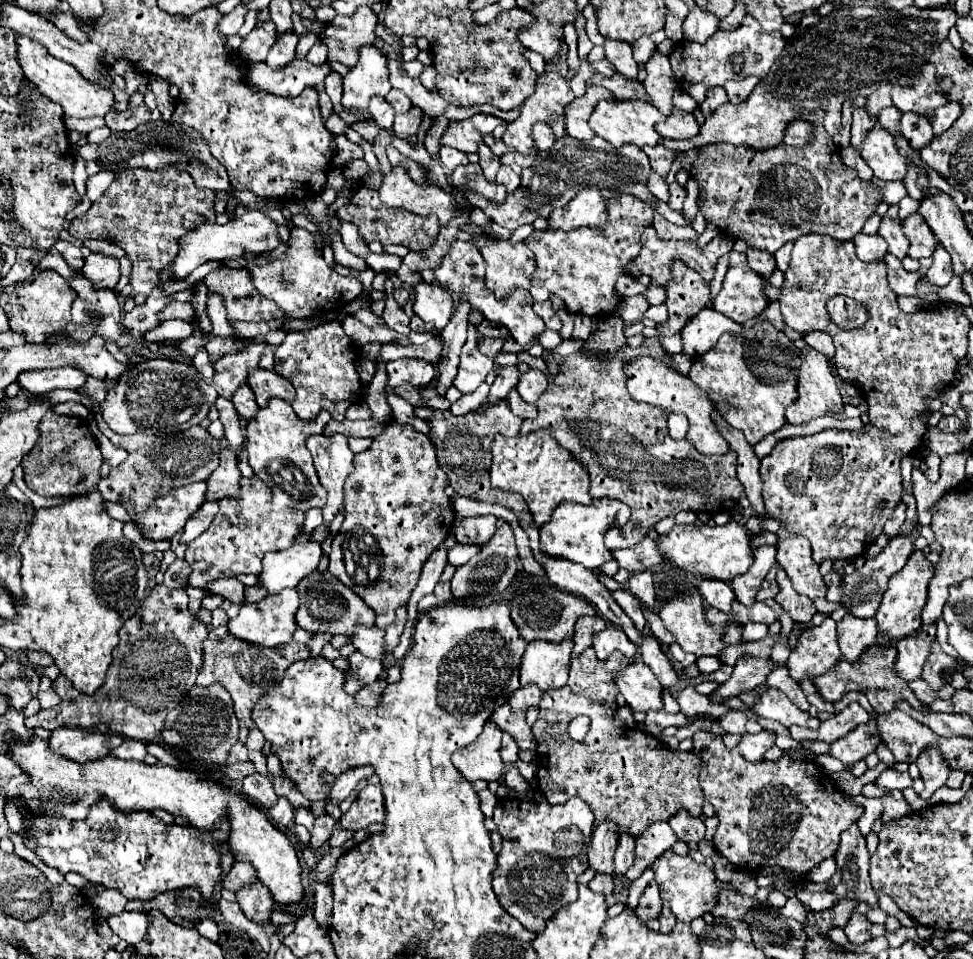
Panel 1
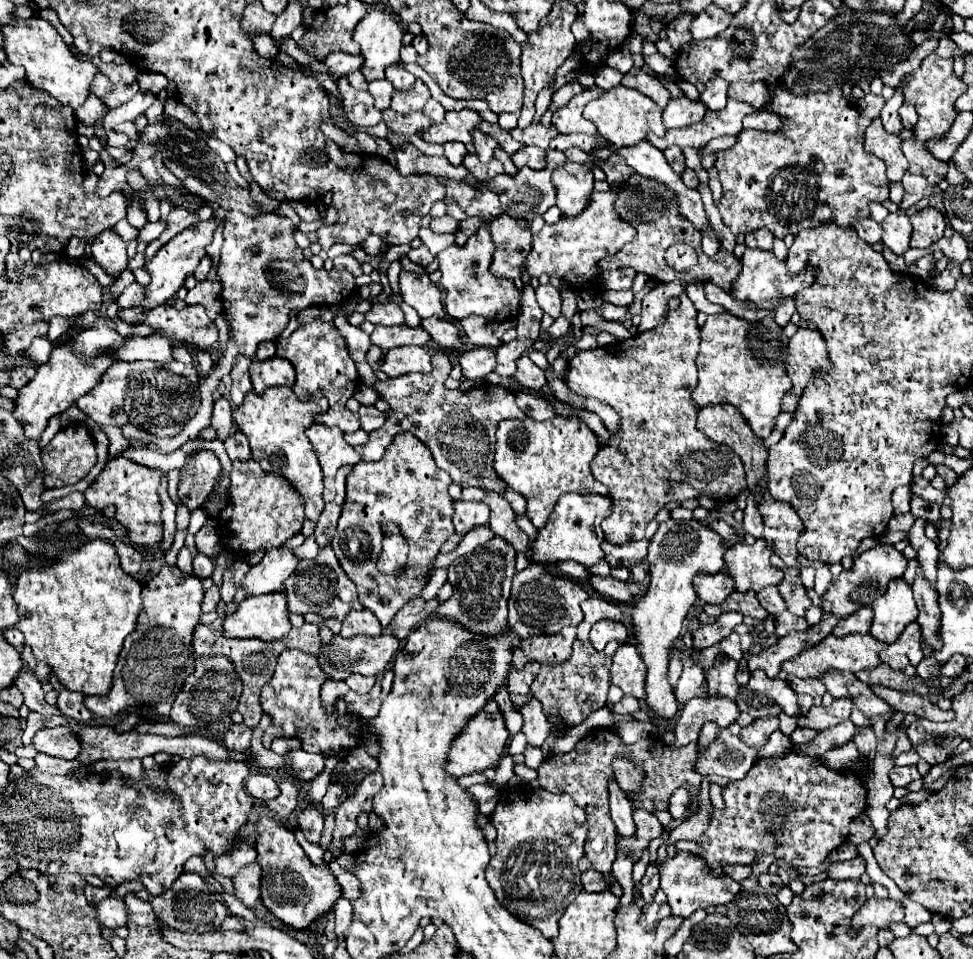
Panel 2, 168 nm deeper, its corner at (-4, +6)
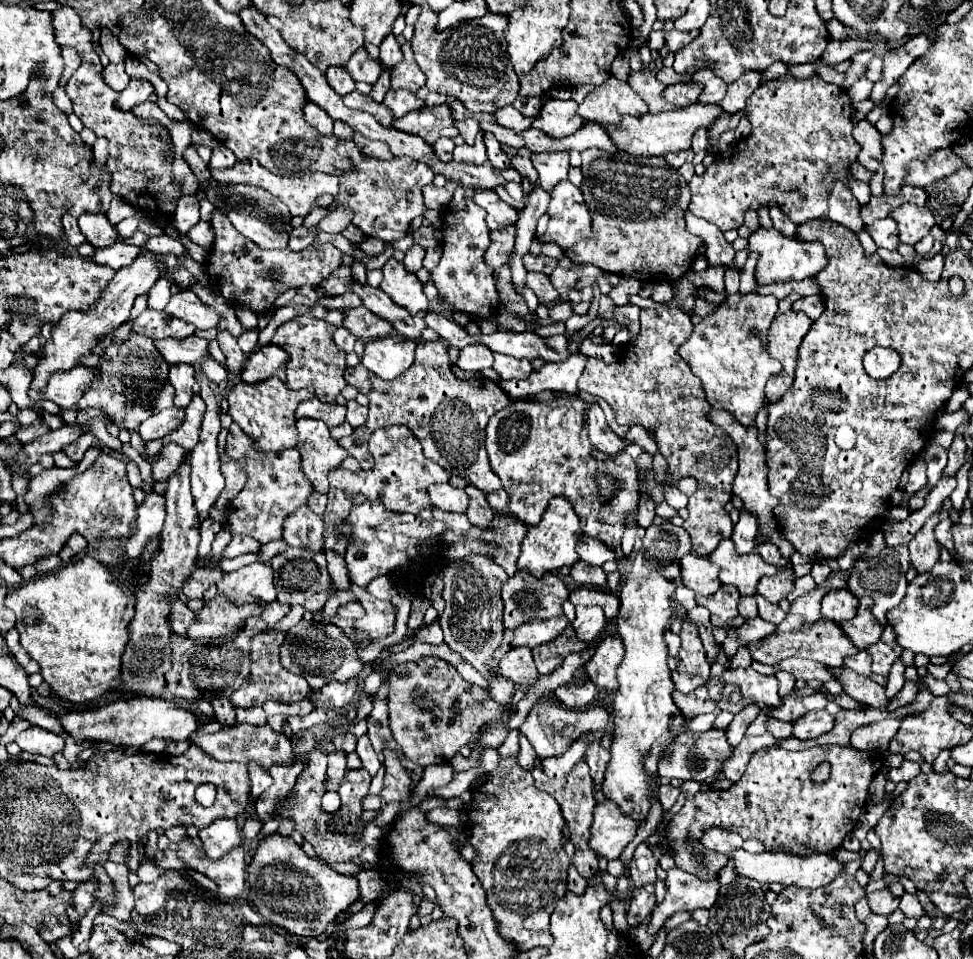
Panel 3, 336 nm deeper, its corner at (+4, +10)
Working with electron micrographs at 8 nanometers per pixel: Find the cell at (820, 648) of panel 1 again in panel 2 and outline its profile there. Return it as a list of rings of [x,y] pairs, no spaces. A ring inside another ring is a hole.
[[[787,610],[781,612],[781,614],[773,614],[773,620],[775,620],[775,634],[777,636],[783,636],[783,634],[787,634],[791,630],[805,632],[809,628],[807,622],[805,622],[805,618],[797,618],[797,616],[789,614]]]

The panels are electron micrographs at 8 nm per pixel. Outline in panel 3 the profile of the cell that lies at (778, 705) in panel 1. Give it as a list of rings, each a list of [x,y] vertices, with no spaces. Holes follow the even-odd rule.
[[[733,668],[721,676],[709,678],[709,696],[721,710],[737,714],[749,704],[781,706],[779,682],[775,676],[763,676],[749,668]]]

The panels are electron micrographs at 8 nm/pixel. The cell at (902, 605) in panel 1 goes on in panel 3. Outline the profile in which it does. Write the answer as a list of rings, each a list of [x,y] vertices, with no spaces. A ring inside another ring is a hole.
[[[865,596],[863,600],[859,600],[857,616],[853,620],[841,624],[841,628],[845,628],[845,632],[849,632],[849,636],[853,636],[853,642],[861,650],[869,648],[871,644],[877,644],[877,640],[883,634],[883,624],[873,616],[871,608],[873,608],[873,600],[869,596]]]

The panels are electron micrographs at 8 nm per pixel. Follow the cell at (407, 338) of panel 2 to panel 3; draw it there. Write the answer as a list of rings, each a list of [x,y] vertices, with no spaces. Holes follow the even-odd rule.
[[[359,306],[353,310],[345,310],[345,328],[349,328],[349,332],[357,338],[385,338],[393,334],[393,324],[385,318],[375,316],[369,308]]]

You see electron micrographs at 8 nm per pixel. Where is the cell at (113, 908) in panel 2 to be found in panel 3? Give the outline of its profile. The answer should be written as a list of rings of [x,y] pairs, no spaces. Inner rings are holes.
[[[89,880],[89,882],[83,882],[75,892],[73,892],[73,906],[75,910],[85,916],[87,910],[93,906],[95,902],[95,892],[97,892],[97,880]]]

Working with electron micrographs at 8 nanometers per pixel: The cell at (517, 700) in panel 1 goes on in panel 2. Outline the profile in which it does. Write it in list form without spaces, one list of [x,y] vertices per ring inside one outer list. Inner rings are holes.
[[[537,662],[525,664],[525,668],[521,668],[521,670],[509,672],[509,692],[511,694],[529,694],[529,686],[535,680],[537,672],[539,672]]]

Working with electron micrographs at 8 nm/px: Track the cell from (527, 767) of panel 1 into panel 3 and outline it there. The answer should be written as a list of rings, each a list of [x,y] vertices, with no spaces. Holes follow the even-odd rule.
[[[518,729],[509,732],[509,736],[503,742],[503,746],[499,746],[499,754],[503,758],[517,758],[519,756],[519,733]]]

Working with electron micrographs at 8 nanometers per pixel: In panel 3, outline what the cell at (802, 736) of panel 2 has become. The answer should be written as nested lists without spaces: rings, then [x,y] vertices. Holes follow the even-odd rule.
[[[771,720],[767,722],[767,730],[777,738],[777,740],[785,740],[789,736],[793,736],[793,724],[787,724],[787,722],[779,722],[779,720]]]

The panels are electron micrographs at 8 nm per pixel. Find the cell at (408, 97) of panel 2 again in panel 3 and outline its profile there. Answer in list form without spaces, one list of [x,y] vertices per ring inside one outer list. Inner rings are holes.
[[[407,42],[401,50],[403,50],[403,62],[391,70],[391,88],[393,90],[405,88],[417,92],[419,88],[425,86],[425,74],[421,72],[421,68],[417,68],[411,44]]]

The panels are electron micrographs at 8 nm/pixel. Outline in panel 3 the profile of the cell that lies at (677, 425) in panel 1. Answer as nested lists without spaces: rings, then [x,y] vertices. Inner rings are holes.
[[[733,294],[727,296],[727,300],[717,308],[719,310],[719,322],[711,322],[711,318],[703,318],[695,328],[691,338],[679,346],[679,354],[689,364],[691,372],[701,380],[703,390],[707,394],[707,402],[713,408],[729,410],[745,428],[749,428],[755,422],[755,416],[759,408],[765,404],[765,384],[769,378],[777,376],[781,372],[781,362],[773,360],[767,352],[767,336],[771,322],[775,320],[779,308],[775,296],[759,296],[759,294]]]

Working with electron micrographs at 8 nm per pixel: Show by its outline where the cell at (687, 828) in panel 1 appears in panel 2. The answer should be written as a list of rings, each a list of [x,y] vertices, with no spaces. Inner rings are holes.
[[[677,788],[677,792],[673,792],[673,796],[669,798],[669,814],[673,818],[683,818],[687,814],[689,808],[689,794],[685,788]]]

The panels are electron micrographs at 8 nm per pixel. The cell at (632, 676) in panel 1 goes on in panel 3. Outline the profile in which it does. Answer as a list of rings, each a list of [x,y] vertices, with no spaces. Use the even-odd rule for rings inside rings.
[[[611,636],[599,642],[593,660],[589,660],[589,664],[585,664],[585,670],[591,678],[591,682],[607,692],[615,692],[619,688],[617,680],[615,680],[615,672],[617,666],[621,664],[625,656],[625,648],[621,644],[619,636]]]

